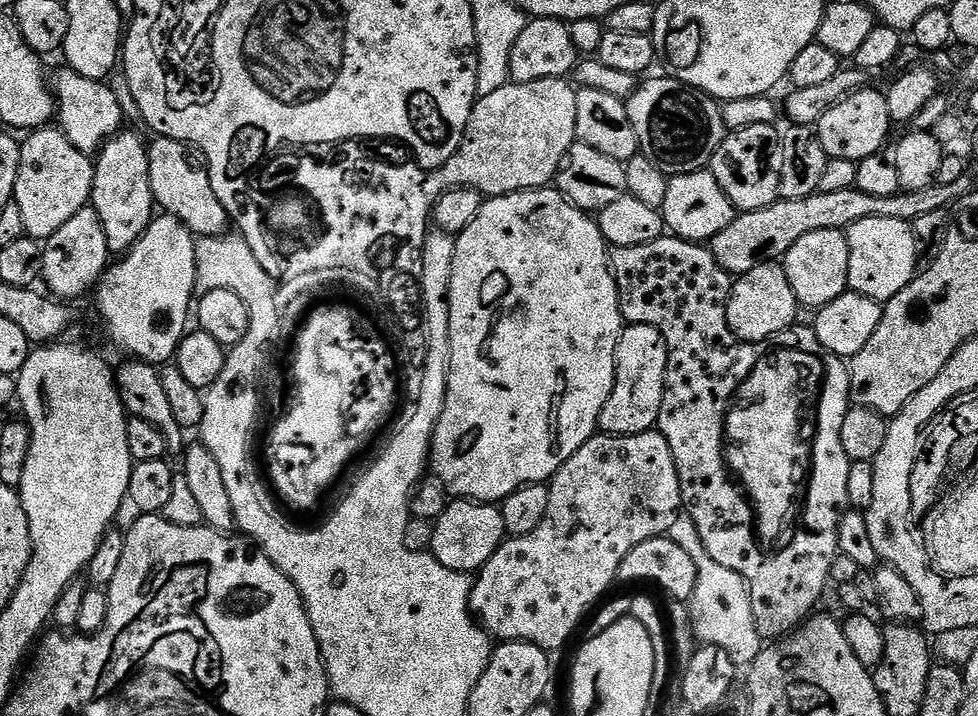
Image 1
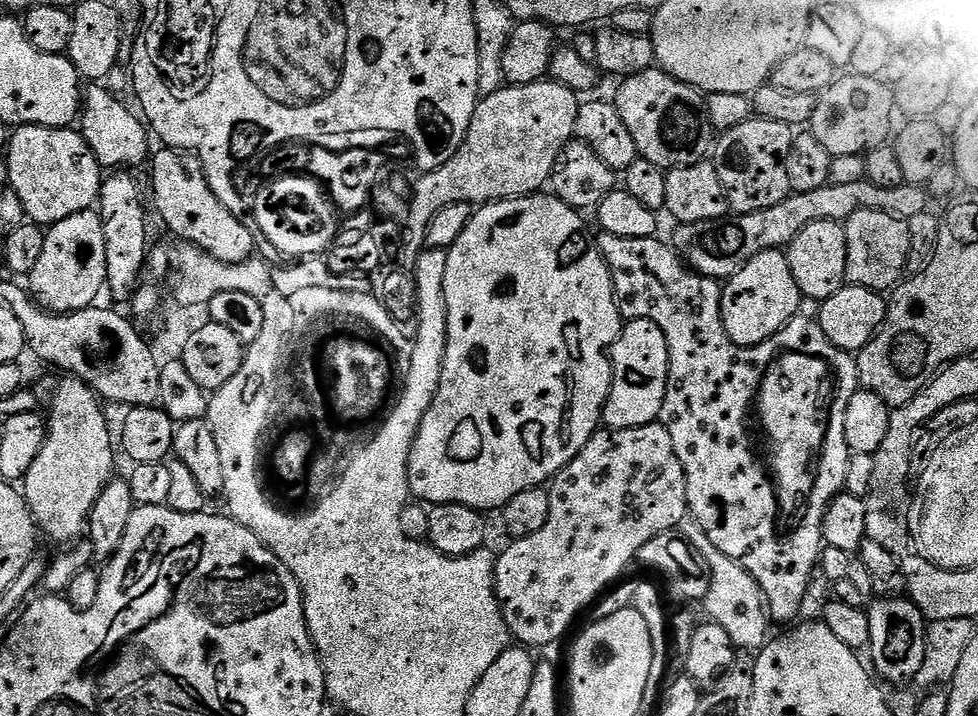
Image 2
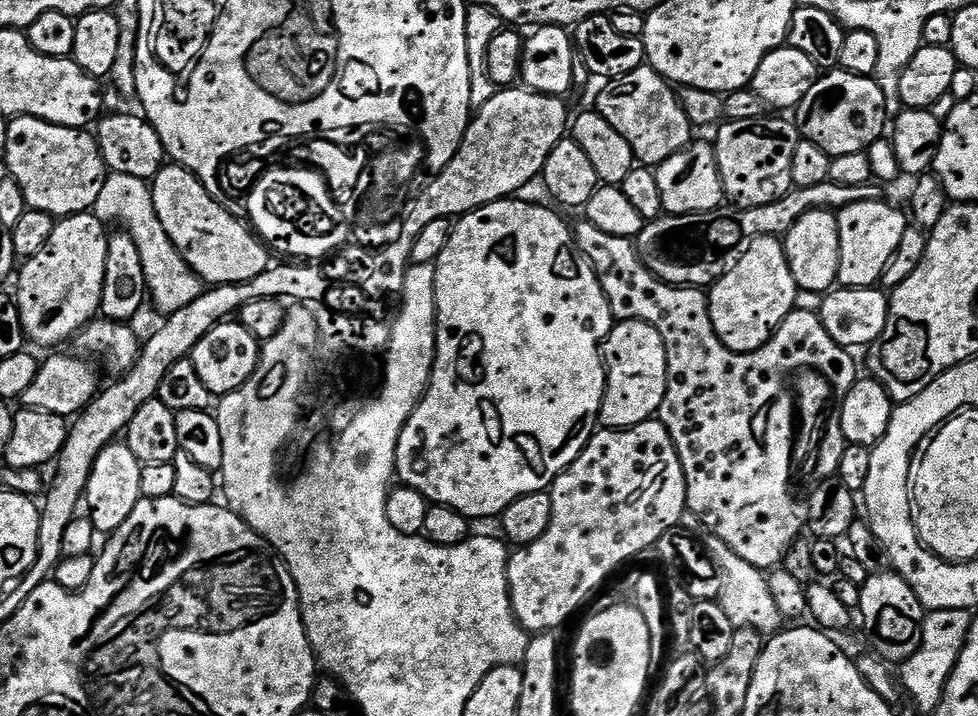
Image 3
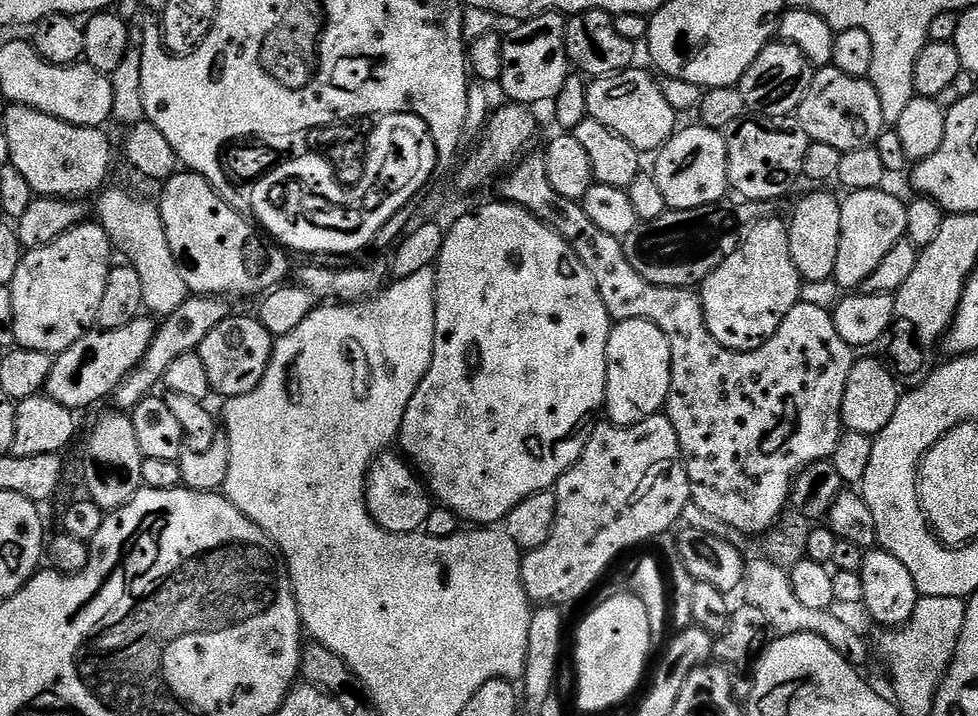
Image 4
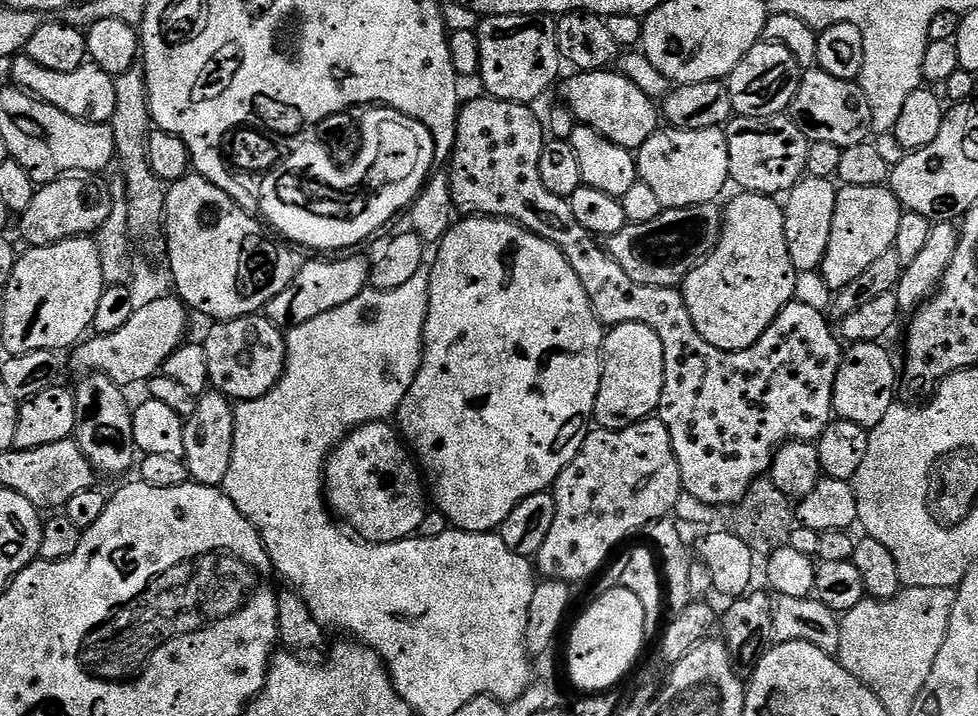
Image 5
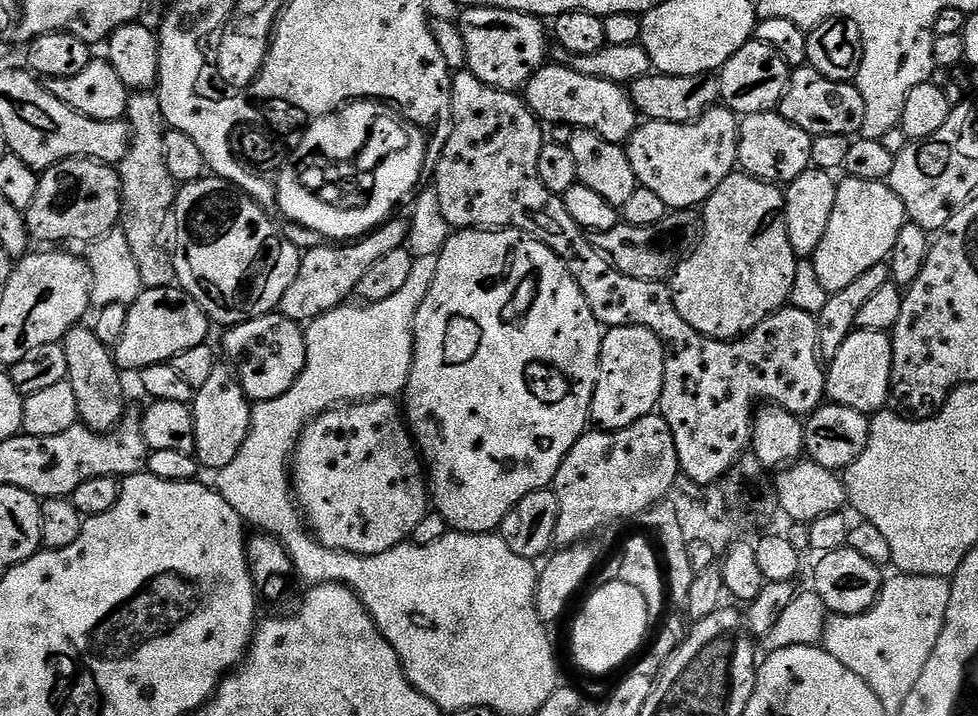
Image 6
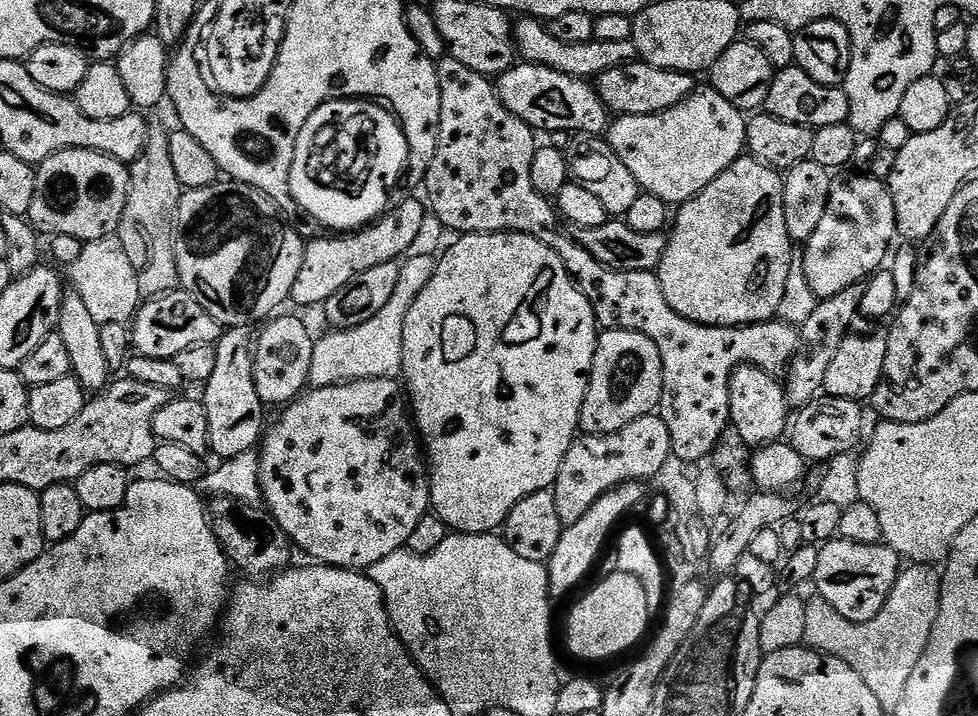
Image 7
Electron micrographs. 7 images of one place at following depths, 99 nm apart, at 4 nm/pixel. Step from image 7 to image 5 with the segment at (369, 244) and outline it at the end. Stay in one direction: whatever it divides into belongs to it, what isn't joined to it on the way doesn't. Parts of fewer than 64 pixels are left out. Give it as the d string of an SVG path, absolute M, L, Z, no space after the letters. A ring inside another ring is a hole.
M348 254L344 257L345 260L312 260L309 264L301 263L299 265L298 271L296 273L295 278L290 282L290 286L286 286L286 290L282 290L282 294L278 294L278 298L274 298L268 303L268 307L266 309L266 315L268 320L272 324L277 324L282 330L291 330L293 328L297 328L298 326L302 326L302 322L310 322L310 318L318 318L318 314L326 314L330 310L334 310L338 306L346 306L346 302L350 302L354 298L358 298L358 294L362 294L369 287L370 284L370 260L367 260L364 256L350 256L354 254Z

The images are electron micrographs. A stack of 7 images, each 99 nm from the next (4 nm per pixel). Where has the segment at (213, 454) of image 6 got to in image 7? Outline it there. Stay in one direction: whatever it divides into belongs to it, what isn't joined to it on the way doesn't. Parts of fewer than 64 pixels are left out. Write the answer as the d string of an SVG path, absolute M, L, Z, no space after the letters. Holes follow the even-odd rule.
M229 328L216 341L218 359L214 374L202 385L202 403L206 410L208 427L208 447L217 461L238 458L238 454L253 451L261 443L266 431L264 412L266 405L258 398L258 388L254 386L254 336L248 328Z

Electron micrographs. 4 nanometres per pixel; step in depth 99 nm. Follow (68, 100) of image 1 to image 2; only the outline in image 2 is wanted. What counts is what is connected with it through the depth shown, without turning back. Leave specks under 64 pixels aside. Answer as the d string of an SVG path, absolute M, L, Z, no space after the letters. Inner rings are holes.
M92 86L92 88L83 93L82 111L78 121L78 131L84 137L85 142L90 146L90 150L94 154L94 158L99 162L101 169L104 170L136 170L140 163L147 161L150 156L148 152L148 136L150 140L150 132L146 127L145 121L141 119L135 111L131 112L126 105L120 100L115 100L110 93L104 89L104 86Z

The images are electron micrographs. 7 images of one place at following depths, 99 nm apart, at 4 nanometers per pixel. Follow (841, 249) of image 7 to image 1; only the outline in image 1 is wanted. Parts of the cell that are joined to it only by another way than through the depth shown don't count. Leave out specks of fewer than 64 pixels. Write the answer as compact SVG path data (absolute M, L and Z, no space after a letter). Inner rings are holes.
M862 218L846 229L850 246L850 274L848 287L851 291L862 294L871 300L886 302L898 294L898 290L906 290L910 281L918 275L918 253L916 235L912 232L909 221L898 218Z

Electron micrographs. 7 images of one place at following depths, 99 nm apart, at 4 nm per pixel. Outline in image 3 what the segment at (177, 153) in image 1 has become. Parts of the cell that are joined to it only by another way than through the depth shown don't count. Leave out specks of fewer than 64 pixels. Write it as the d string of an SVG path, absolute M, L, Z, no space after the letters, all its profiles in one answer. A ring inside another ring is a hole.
M168 162L150 183L154 210L162 230L166 230L170 242L174 242L205 285L250 282L250 278L258 278L258 274L270 267L269 249L264 241L243 219L240 221L234 213L227 212L223 208L225 205L217 197L211 196L191 170Z

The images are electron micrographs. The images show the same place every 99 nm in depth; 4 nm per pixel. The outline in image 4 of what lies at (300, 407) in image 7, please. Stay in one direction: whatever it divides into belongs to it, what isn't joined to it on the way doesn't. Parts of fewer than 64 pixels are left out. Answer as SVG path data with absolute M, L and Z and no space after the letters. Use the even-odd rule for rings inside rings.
M388 450L376 457L368 469L368 483L364 486L364 500L368 504L368 513L378 526L388 532L397 532L400 536L416 534L421 531L434 506L423 479L410 467L403 455Z

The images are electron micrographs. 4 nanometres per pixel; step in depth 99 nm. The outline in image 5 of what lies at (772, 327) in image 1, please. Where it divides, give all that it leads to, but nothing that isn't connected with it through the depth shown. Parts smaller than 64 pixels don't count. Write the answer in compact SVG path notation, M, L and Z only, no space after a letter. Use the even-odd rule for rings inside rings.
M741 191L736 195L740 196L734 197L733 200L729 202L728 208L726 204L726 207L723 209L724 229L720 231L720 240L716 244L716 249L711 252L704 263L697 266L694 271L686 277L682 285L686 310L690 310L690 322L694 322L694 330L698 330L698 334L702 334L702 338L706 338L706 342L710 342L710 346L718 346L718 350L726 350L727 352L746 350L750 346L754 346L754 342L758 342L758 338L762 338L762 334L766 334L770 322L774 322L776 315L778 315L785 306L793 303L796 277L798 275L794 262L790 262L790 250L786 250L786 226L784 225L784 210L781 201L771 196L766 196L762 192Z

